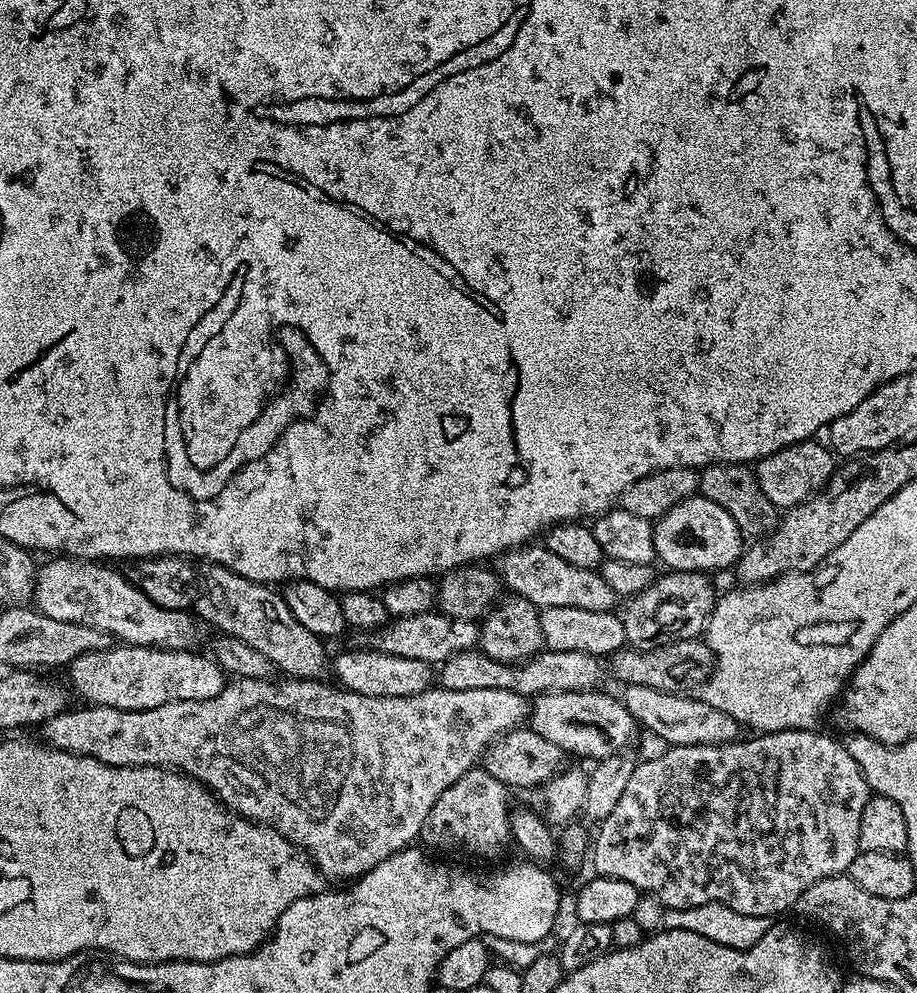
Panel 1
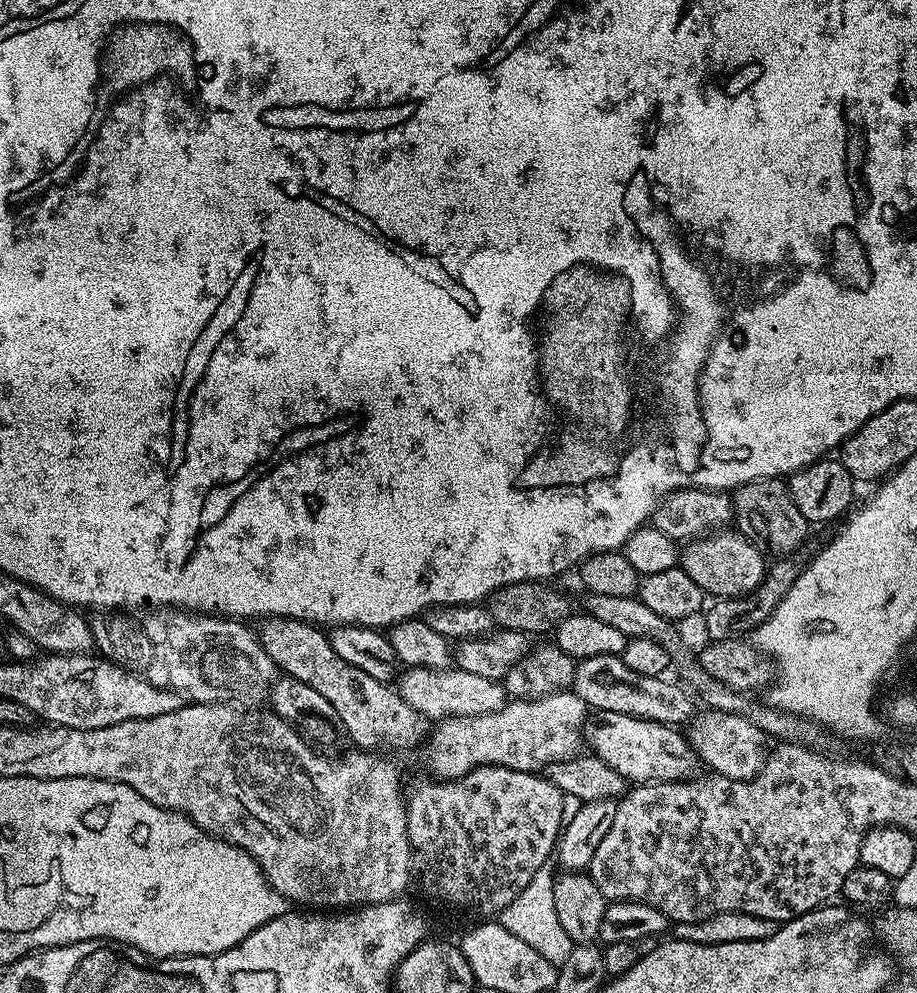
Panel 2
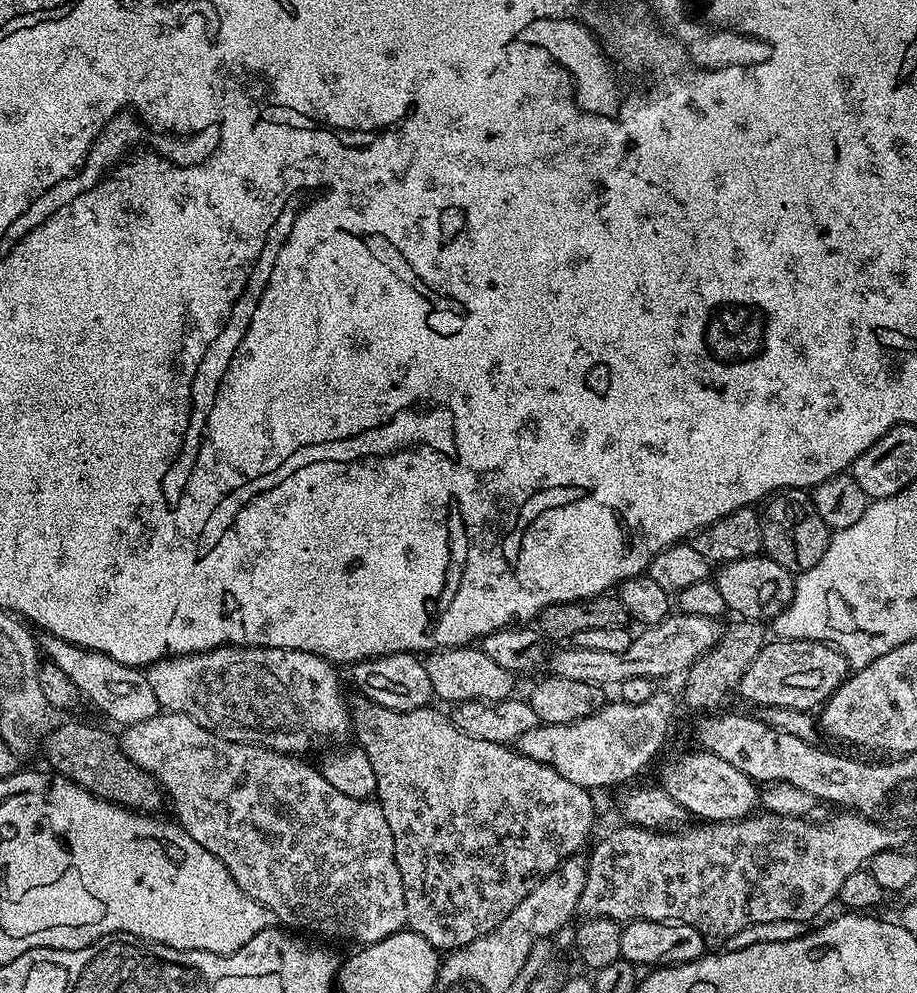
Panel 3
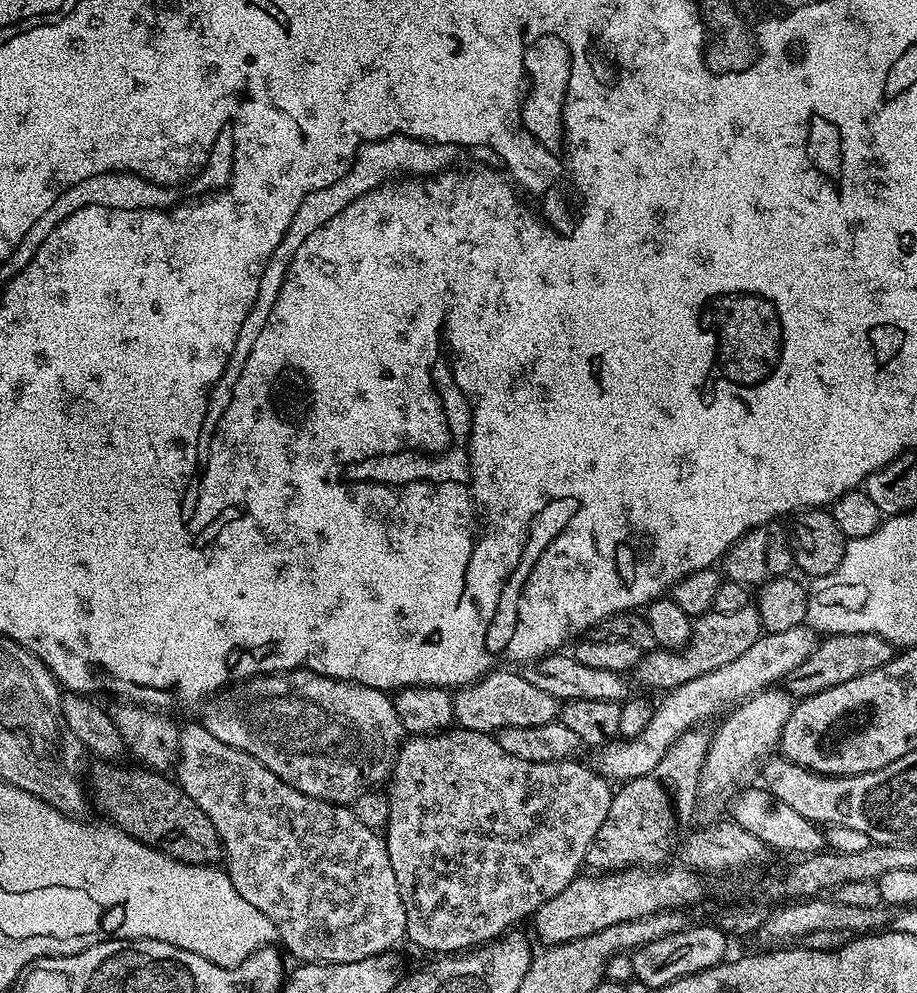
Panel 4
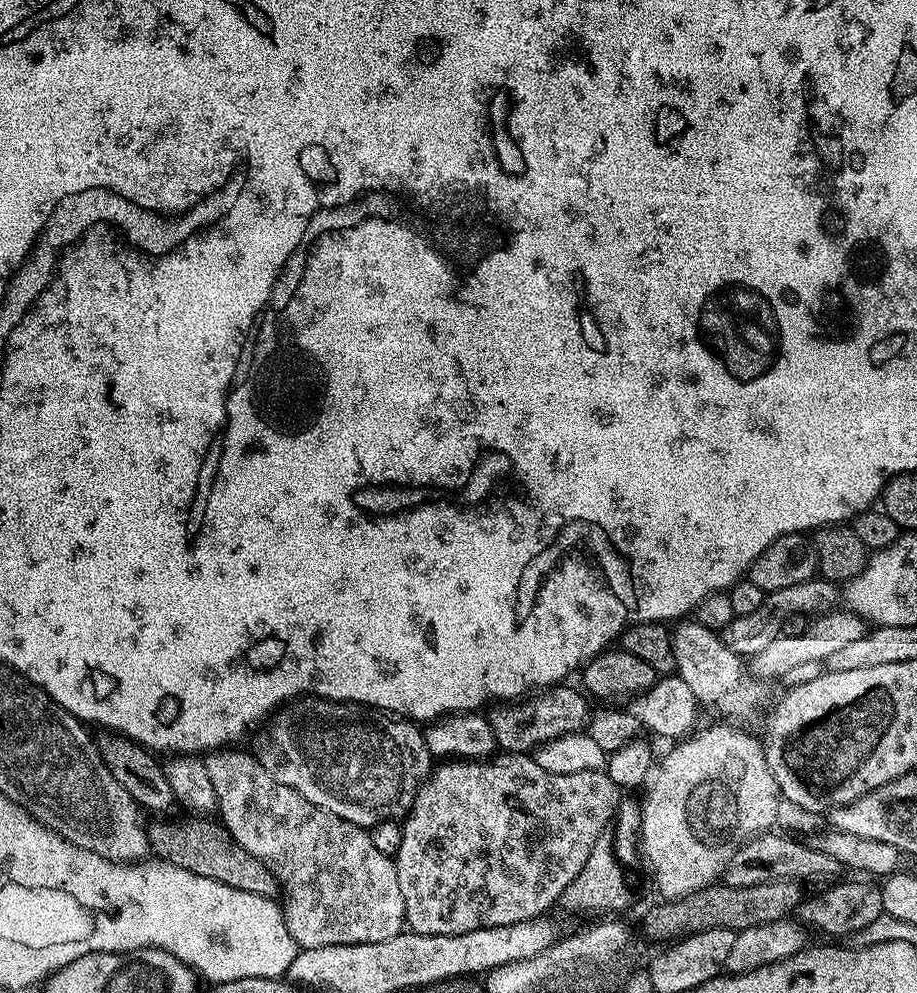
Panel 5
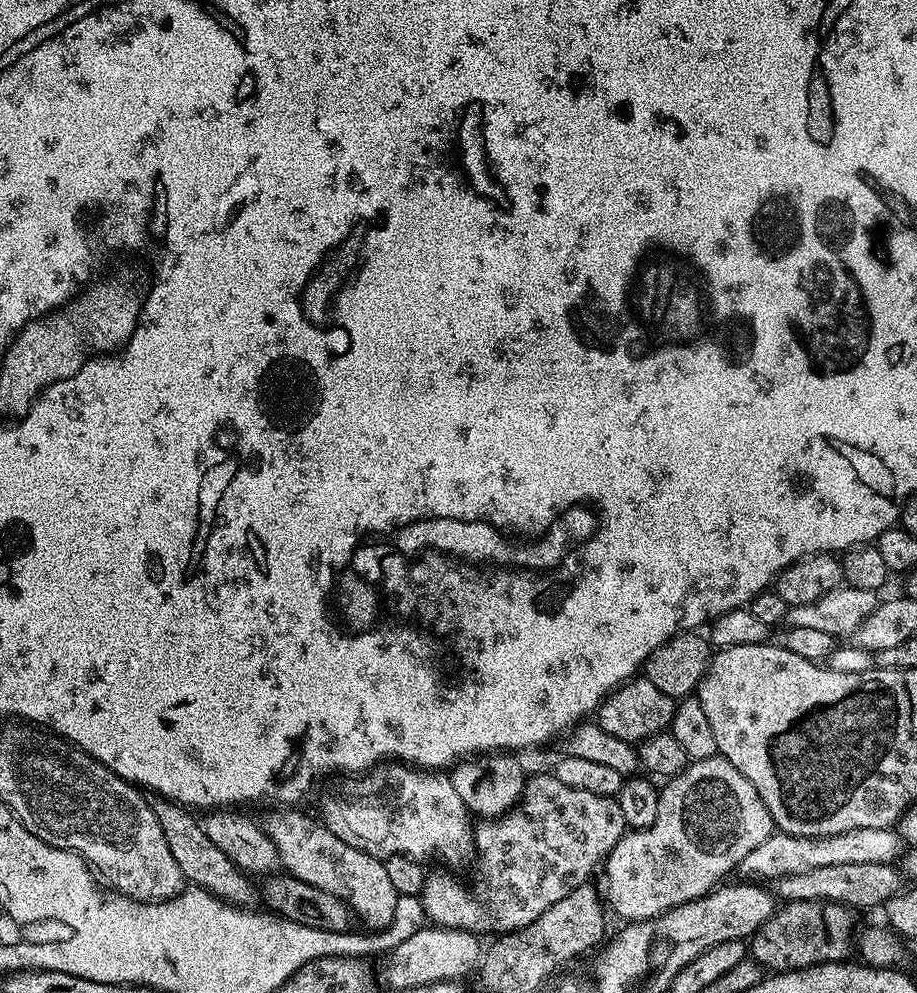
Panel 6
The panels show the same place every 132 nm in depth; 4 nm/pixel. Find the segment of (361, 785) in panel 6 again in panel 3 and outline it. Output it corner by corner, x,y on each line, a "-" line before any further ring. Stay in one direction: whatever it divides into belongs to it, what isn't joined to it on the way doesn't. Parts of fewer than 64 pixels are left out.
226,644
223,648
211,648
194,652
190,656
174,656
156,660
147,665
146,675
150,690
158,698
161,709
181,712
204,728
215,730
226,740
241,744
261,744
276,752
308,754
320,740
344,740
353,727
350,700
344,697
340,676
331,660
312,652
289,648
250,648

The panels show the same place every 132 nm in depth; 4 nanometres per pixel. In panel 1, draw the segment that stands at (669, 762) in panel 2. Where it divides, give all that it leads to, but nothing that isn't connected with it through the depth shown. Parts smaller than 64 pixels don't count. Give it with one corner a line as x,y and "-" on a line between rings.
600,691
543,692
531,701
531,728
566,754
589,756
592,762
623,753
632,735
638,731
638,723
620,698

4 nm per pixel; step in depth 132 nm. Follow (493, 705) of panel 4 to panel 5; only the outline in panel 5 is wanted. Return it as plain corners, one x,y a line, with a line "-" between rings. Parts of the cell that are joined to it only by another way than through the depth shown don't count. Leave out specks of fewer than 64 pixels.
553,686
519,702
497,707
497,712
490,716
497,749
504,754
532,754
551,740
581,731
590,719
589,697
583,691
564,687
568,686

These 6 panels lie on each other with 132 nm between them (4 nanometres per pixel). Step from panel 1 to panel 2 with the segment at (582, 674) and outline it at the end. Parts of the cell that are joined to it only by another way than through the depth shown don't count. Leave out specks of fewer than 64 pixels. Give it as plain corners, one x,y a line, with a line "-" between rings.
595,656
594,658
586,658
579,661
576,665
576,673
570,688
571,691
576,693
578,698
584,700
589,709
595,710
597,713
613,712
614,714
626,714
627,716
637,716
643,720
653,720
659,724
670,724
673,726
687,725
694,716
694,709
692,710
693,697
683,687
680,689
678,685
671,684
668,678
664,676
637,674
635,670
630,670
630,666
626,666
626,662
620,656

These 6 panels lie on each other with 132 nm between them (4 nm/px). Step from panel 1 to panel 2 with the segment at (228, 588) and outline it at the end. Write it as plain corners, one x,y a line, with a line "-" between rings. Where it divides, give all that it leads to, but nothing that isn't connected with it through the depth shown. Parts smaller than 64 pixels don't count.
269,616
261,619
259,624
260,645
270,654
277,669
285,676
298,678
298,682
306,682
306,686
314,686
314,690
318,690
318,694
322,694
322,698
326,698
326,702
330,702
330,706
334,706
337,721
343,727
344,724
348,727
348,736
356,743
353,745
362,750
384,750
380,748
410,748
419,742
420,735
422,735
422,740
425,735
425,721
420,713
414,711
401,698
399,691
391,683
378,678
370,678
370,674
366,674
366,670
358,670
358,666
350,666
350,662
344,661
334,651
334,646
330,646
327,635
317,625
285,616

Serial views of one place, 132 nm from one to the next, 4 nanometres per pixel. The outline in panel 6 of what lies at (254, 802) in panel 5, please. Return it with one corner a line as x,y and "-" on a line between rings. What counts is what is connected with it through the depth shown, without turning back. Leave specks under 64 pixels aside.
300,810
272,811
276,812
269,814
262,827
278,850
283,871
302,882
310,882
310,886
318,886
318,890
326,890
326,894
345,900
353,913
369,924
369,929
387,928
398,897
386,875
384,861
362,850
354,850
354,846
346,846
346,842
324,827
319,819
311,820
306,813
296,812

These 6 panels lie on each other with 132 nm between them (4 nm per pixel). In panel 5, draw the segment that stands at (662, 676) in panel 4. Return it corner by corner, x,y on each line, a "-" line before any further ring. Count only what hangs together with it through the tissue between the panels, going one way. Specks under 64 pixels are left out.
813,578
806,582
798,582
794,586
786,586
786,590
774,590
767,593
762,606
754,614
733,615
731,622
722,630
722,639
734,654
741,658
754,658
774,642
784,631
784,624
793,617
823,618
833,611
838,604
838,588
833,581

